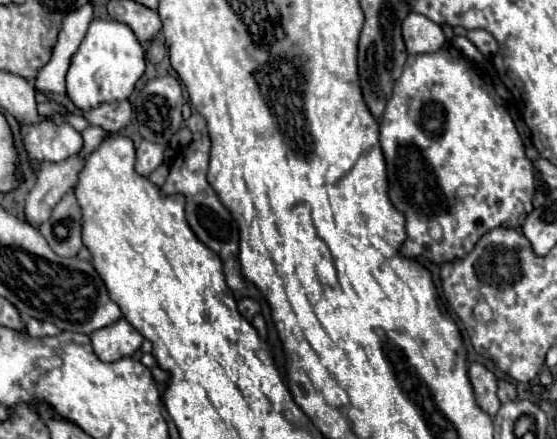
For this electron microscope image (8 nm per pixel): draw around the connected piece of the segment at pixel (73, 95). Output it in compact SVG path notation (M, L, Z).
M95 19L89 25L89 31L71 59L67 71L67 97L81 111L91 111L103 103L123 101L135 89L135 83L145 73L145 53L133 31L117 21Z

